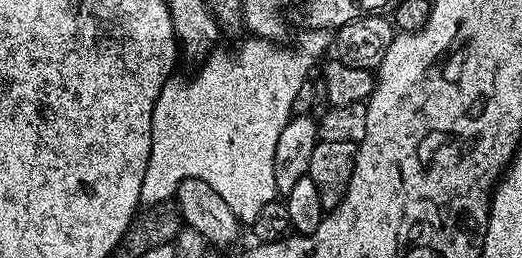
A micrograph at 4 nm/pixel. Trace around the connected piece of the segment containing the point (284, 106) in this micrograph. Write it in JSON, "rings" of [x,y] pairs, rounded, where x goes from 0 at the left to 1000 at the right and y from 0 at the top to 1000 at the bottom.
{"rings":[[[600,105],[577,124],[561,198],[552,182],[534,182],[534,163],[517,151],[475,143],[469,167],[456,171],[446,198],[408,194],[377,256],[383,264],[375,291],[362,306],[324,306],[310,360],[303,360],[303,391],[295,407],[287,624],[272,702],[270,791],[324,783],[335,760],[341,717],[358,694],[395,702],[402,733],[410,733],[410,748],[418,748],[418,764],[425,764],[425,779],[448,810],[454,849],[467,872],[483,868],[487,841],[494,841],[494,822],[502,814],[502,795],[531,783],[525,578],[533,562],[533,531],[561,450],[559,411],[571,345],[594,306],[590,271],[630,209],[628,182],[632,198],[640,167],[638,124],[626,105]]]}

